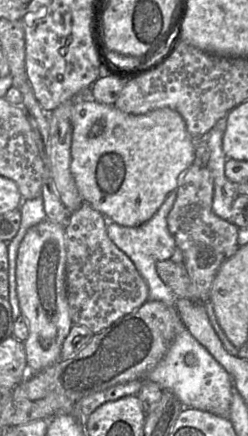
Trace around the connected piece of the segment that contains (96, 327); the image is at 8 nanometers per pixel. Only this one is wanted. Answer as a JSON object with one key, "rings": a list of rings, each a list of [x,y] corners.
{"rings":[[[83,202],[79,209],[69,214],[65,224],[66,292],[70,318],[75,325],[84,326],[94,334],[143,305],[149,294],[148,286],[133,262],[109,238],[108,221],[102,213]]]}

